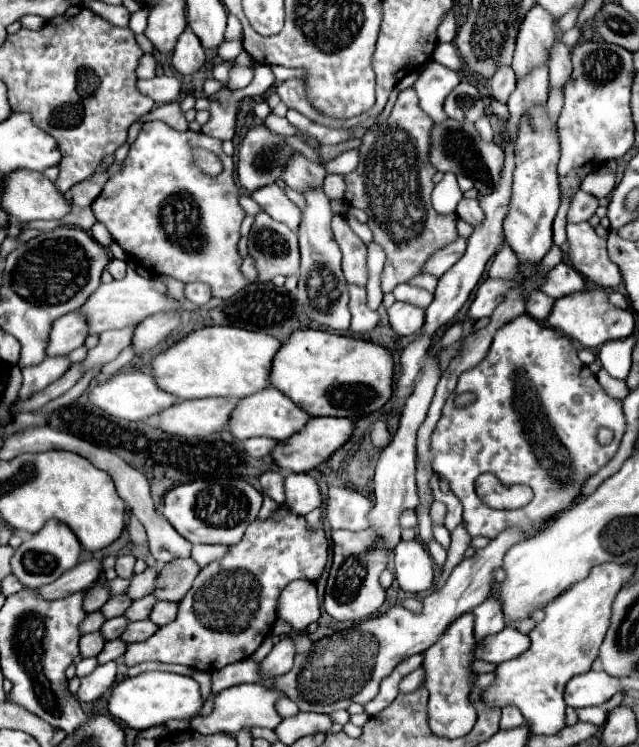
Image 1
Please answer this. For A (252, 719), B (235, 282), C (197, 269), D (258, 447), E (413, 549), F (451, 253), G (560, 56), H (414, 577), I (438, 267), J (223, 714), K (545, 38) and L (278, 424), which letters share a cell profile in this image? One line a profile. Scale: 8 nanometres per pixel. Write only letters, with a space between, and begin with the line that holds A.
A J
B C
D
E H
F I
G
K
L

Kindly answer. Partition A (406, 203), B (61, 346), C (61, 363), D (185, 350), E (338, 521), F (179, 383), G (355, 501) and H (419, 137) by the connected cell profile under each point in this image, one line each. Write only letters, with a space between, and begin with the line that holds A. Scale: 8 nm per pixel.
A H
B
C
D F
E G

